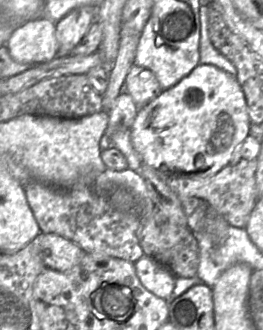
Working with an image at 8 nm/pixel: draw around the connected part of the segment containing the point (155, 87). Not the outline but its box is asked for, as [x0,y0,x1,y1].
[124,65,163,109]

